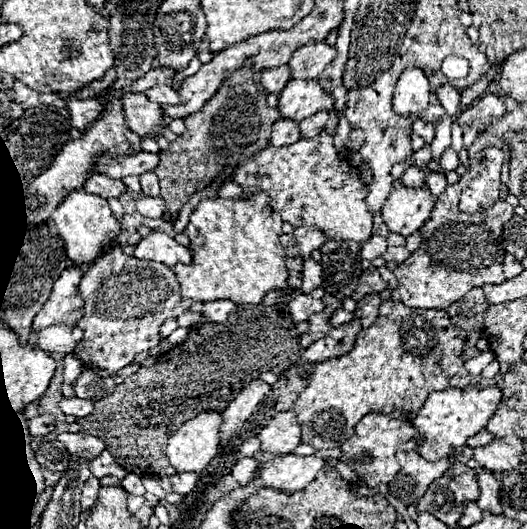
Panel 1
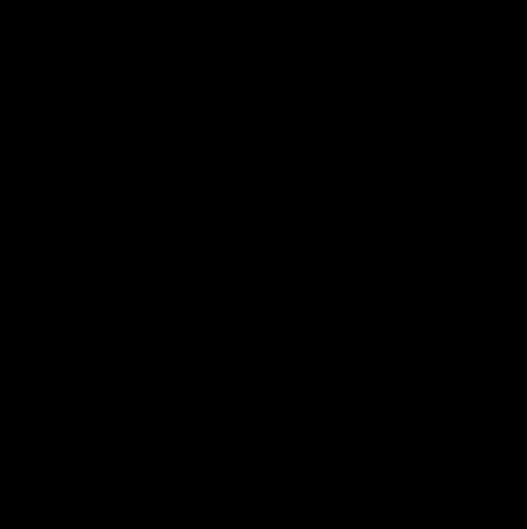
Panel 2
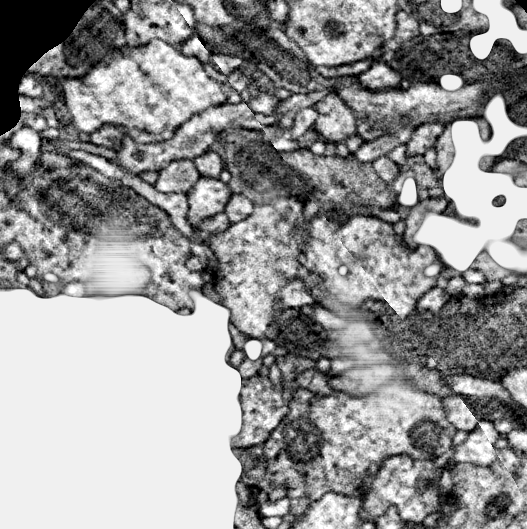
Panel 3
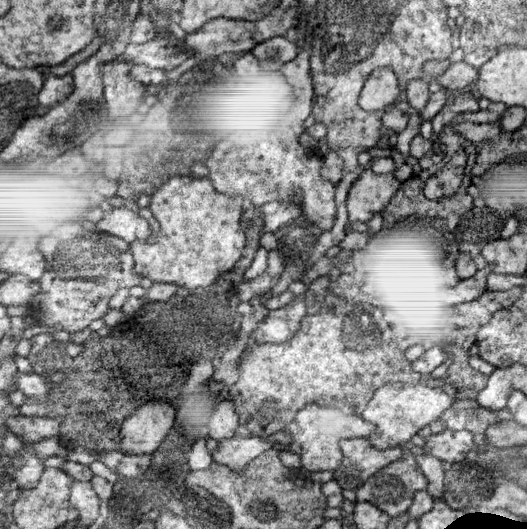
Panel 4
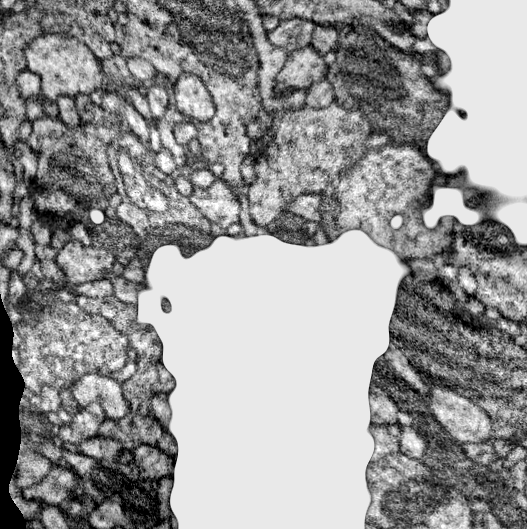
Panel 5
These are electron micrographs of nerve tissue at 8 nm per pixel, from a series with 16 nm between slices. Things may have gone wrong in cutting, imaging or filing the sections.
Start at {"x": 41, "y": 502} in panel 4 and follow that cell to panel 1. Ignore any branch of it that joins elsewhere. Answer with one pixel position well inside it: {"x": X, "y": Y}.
{"x": 110, "y": 523}

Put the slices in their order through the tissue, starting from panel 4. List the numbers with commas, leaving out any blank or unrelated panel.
4, 5, 3, 1

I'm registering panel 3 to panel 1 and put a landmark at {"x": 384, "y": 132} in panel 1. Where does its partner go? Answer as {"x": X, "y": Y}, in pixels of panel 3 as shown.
{"x": 170, "y": 280}

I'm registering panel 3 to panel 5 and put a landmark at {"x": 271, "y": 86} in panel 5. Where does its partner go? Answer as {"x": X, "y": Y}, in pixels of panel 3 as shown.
{"x": 189, "y": 224}

